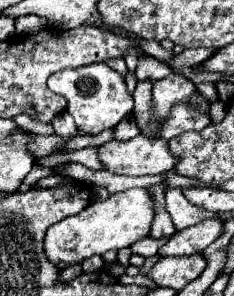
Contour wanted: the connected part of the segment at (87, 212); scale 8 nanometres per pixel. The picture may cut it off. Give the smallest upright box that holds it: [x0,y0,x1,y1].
[44,189,154,269]

